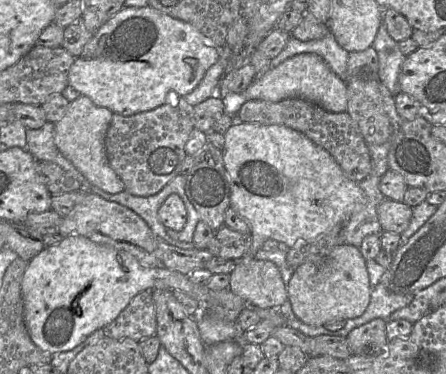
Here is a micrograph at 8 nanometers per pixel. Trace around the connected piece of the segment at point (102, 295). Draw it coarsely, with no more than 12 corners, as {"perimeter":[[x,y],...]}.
{"perimeter":[[67,236],[33,257],[21,289],[30,338],[70,351],[146,289],[286,324],[179,271]]}

